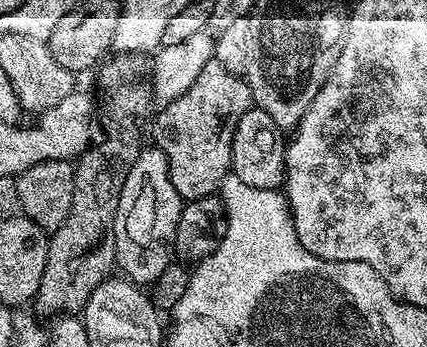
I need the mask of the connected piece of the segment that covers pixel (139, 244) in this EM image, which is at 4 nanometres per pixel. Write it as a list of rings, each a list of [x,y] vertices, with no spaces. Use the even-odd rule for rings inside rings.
[[[153,145],[147,147],[127,168],[113,219],[115,266],[125,278],[139,285],[152,285],[172,262],[176,225],[184,206],[184,200],[170,180],[164,153]]]

